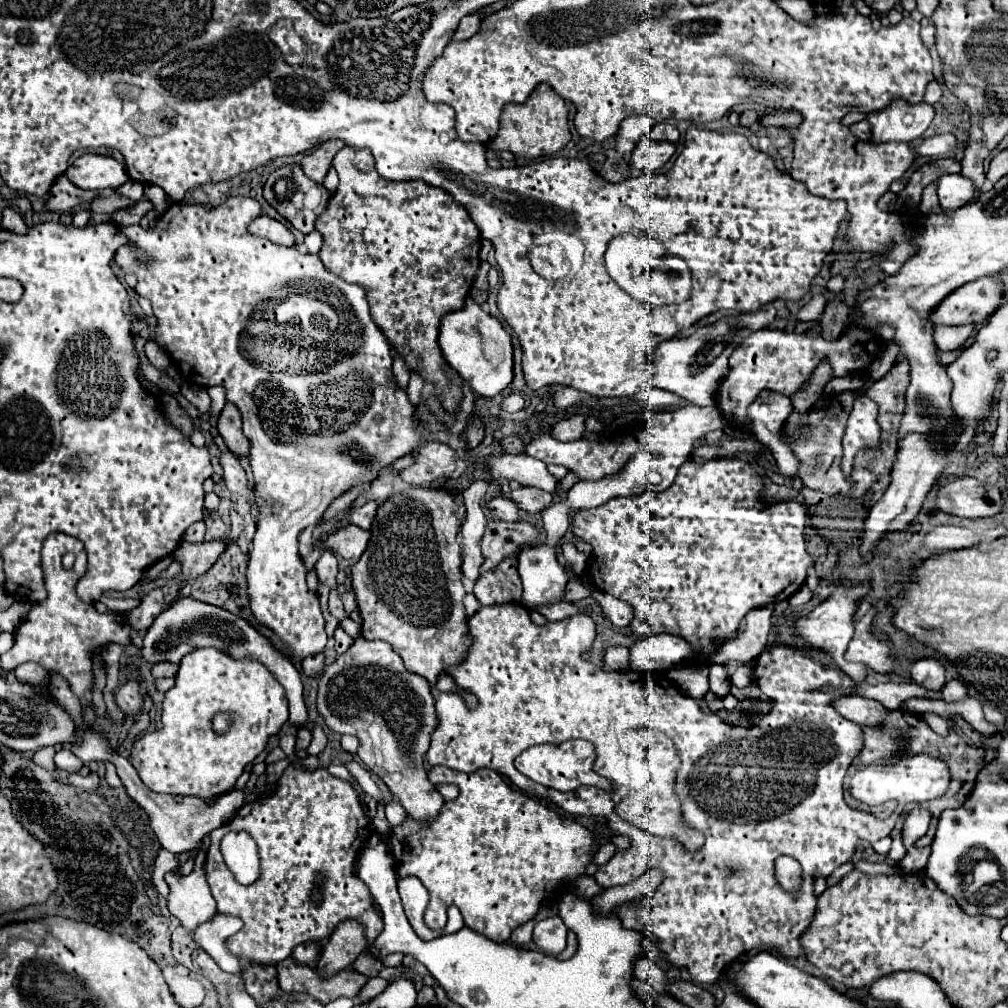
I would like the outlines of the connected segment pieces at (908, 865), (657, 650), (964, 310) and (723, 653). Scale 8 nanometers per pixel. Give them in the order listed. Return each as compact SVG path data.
M912 846L912 848L908 848L908 854L904 856L904 860L900 860L896 864L896 868L900 872L912 872L912 874L916 874L916 872L920 872L926 866L928 856L930 856L930 846L926 846L926 848L914 848Z
M672 634L648 636L634 646L630 646L630 666L632 670L648 674L668 672L680 666L690 656L690 646Z
M978 278L956 288L928 316L934 326L982 324L1000 306L1004 288L996 278Z
M764 606L764 608L756 608L750 614L746 614L746 628L738 636L728 638L724 646L720 646L716 654L709 659L709 664L726 665L726 662L730 660L748 662L756 658L768 642L772 610L774 606Z

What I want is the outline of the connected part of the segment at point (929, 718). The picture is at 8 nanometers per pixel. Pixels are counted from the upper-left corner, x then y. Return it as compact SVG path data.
M926 712L926 714L922 714L922 716L924 716L924 720L928 722L928 726L930 726L934 732L938 732L938 734L942 734L942 736L948 732L948 724L946 724L946 720L940 718L938 714Z

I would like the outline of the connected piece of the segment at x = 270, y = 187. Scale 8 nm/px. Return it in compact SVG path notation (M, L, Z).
M288 164L288 166L282 166L278 170L274 170L266 184L264 184L264 198L286 218L292 222L294 228L298 228L300 232L304 234L310 234L314 230L314 224L318 220L318 216L322 216L322 212L326 212L326 204L328 204L328 198L330 194L326 192L324 186L312 182L300 164Z

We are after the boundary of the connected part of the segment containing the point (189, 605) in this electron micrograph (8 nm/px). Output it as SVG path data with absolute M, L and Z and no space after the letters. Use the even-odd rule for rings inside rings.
M176 598L170 606L166 606L166 610L154 620L150 630L146 632L144 644L142 644L142 656L150 664L156 664L162 660L170 660L170 662L178 664L182 660L182 656L186 656L198 648L208 648L208 646L216 648L220 652L226 652L228 656L232 656L236 660L252 658L252 660L262 662L274 674L274 678L284 686L286 698L290 702L290 724L294 724L294 726L308 724L308 712L306 712L306 706L302 700L300 674L292 666L292 662L288 658L284 658L280 652L276 652L272 648L272 644L264 636L260 636L244 618L238 618L232 612L226 612L218 606L204 604L194 598Z

